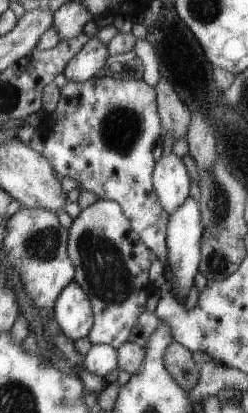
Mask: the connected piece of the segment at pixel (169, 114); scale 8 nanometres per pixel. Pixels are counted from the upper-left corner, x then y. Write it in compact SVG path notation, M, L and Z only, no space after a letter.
M160 76L156 85L158 108L160 109L162 127L173 136L174 143L186 139L190 126L191 113L179 99L168 81Z

